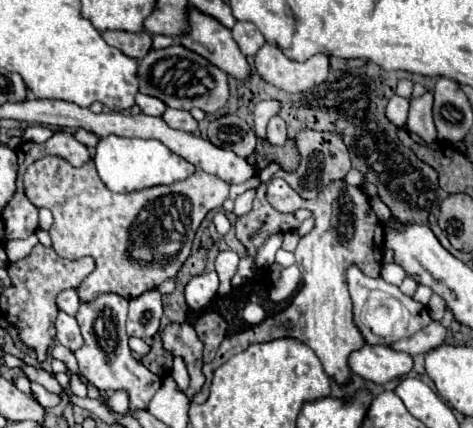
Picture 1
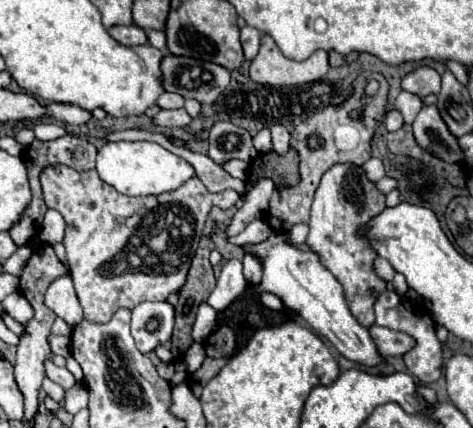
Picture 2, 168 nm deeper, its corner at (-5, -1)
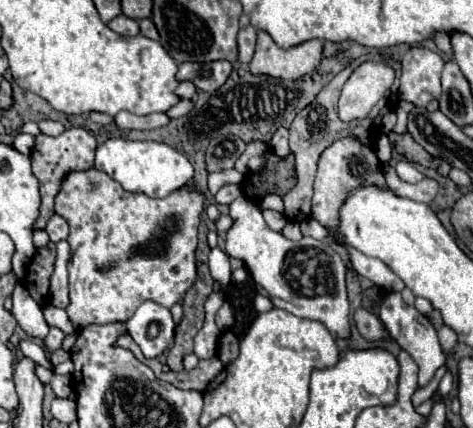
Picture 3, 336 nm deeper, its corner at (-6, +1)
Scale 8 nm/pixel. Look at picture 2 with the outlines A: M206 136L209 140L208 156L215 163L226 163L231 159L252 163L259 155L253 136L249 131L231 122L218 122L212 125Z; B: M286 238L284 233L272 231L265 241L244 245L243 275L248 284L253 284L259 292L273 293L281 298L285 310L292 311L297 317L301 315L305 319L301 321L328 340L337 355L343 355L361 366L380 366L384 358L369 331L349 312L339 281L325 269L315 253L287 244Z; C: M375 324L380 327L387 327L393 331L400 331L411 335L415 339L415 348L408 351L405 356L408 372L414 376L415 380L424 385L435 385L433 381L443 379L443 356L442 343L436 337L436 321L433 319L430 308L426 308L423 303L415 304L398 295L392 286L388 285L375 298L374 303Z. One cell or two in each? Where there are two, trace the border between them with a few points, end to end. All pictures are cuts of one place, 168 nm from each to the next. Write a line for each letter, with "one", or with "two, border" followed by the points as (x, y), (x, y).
A: one
B: two, border (245, 251), (253, 252), (262, 262), (262, 275), (256, 287)
C: one

